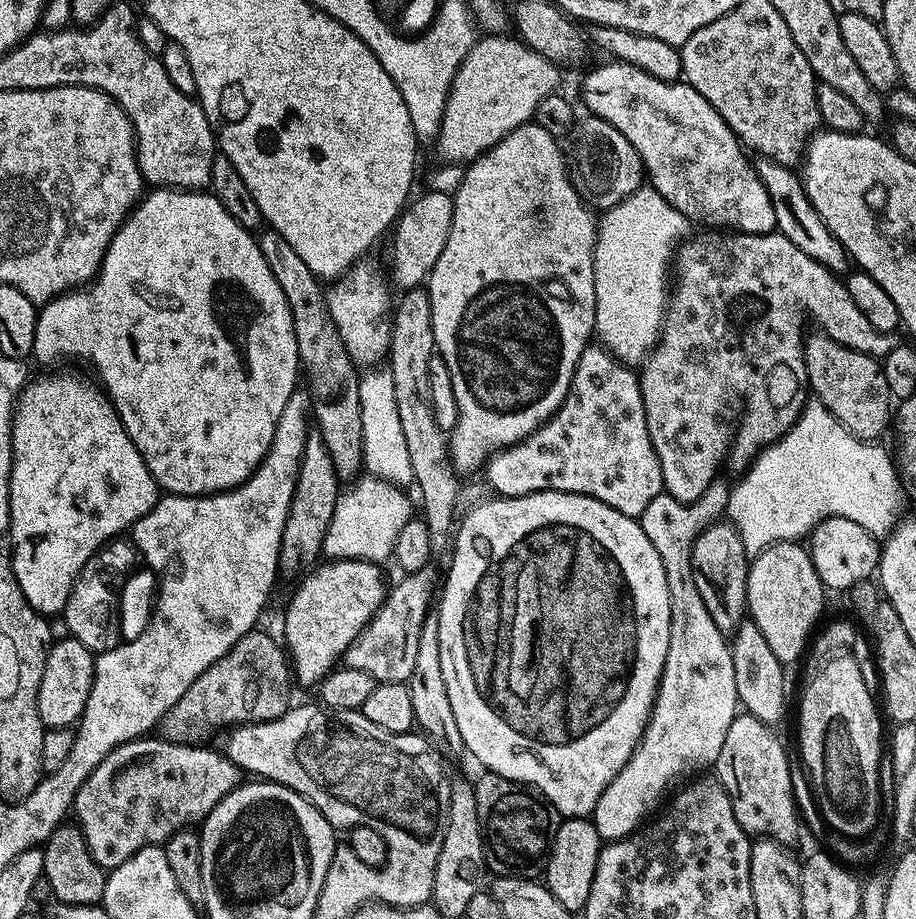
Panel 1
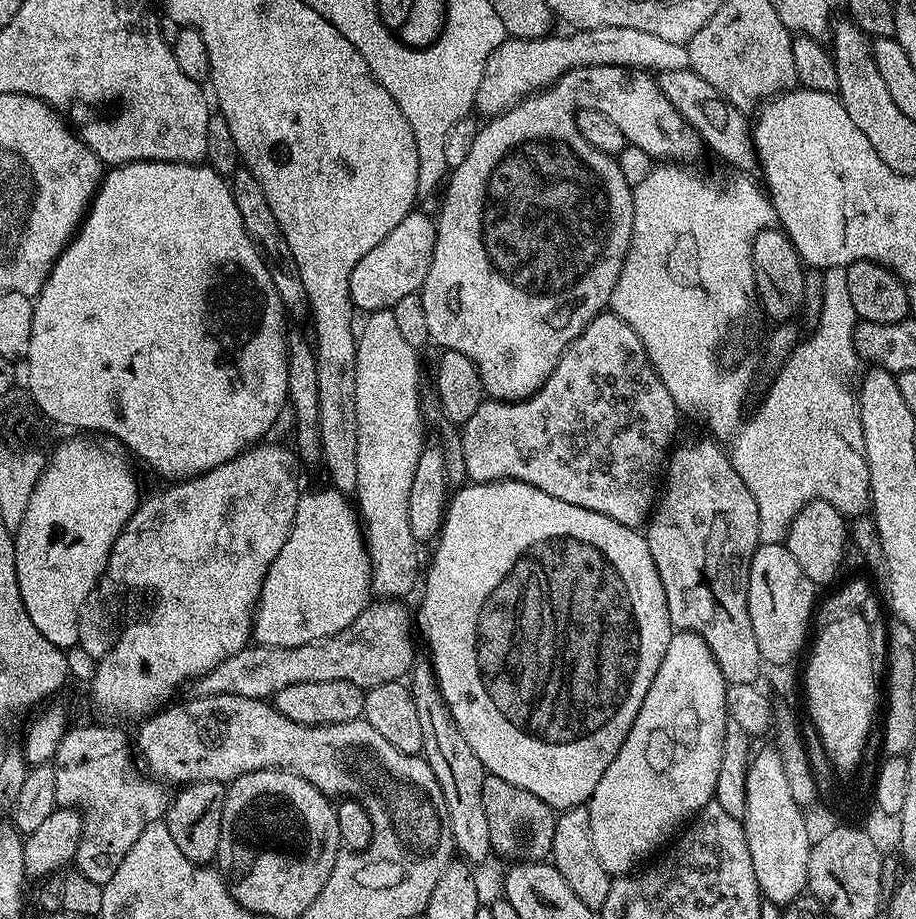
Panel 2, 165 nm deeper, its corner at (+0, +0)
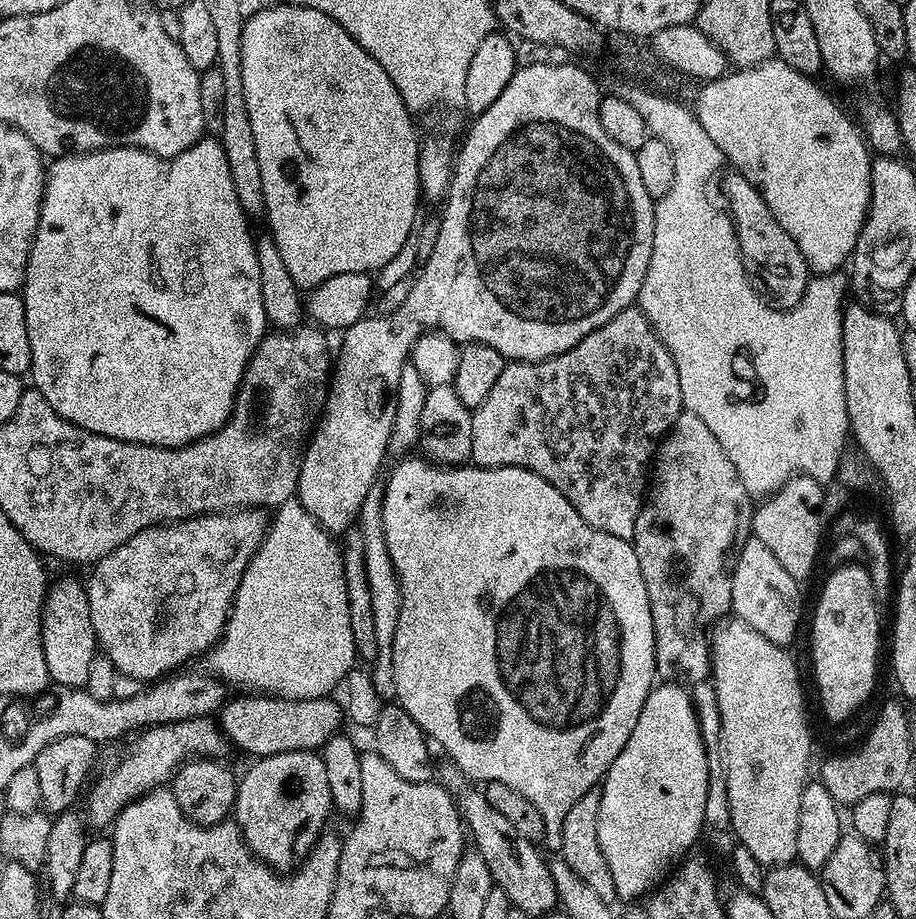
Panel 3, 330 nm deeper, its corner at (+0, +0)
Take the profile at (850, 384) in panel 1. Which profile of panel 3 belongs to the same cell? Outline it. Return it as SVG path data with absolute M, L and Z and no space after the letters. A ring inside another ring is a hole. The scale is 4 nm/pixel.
M728 170L723 173L723 180L723 203L728 215L732 217L732 225L740 243L740 257L749 280L756 285L757 292L777 308L795 308L810 279L810 269L802 258L802 250L798 250L798 246L794 246L794 238L790 238L790 234L778 226L778 218L770 214L770 206L766 206L762 194L754 190L744 175Z

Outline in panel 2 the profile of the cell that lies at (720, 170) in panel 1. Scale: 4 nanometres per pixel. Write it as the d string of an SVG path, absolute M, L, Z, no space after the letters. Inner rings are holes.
M609 64L594 67L575 67L572 71L572 84L564 84L568 80L568 72L556 80L551 87L543 91L533 92L519 104L508 109L500 116L493 116L487 121L488 124L472 140L472 145L468 148L468 153L460 160L460 165L451 169L446 180L444 192L444 205L440 208L438 223L436 225L436 245L434 254L430 262L430 270L426 274L426 282L418 293L420 308L424 311L424 324L428 327L428 332L441 345L444 350L458 350L458 354L466 354L474 366L478 366L478 374L482 378L482 386L485 393L494 400L525 400L528 396L533 396L537 390L544 385L546 378L558 366L560 355L566 351L572 343L579 338L589 324L599 312L605 311L609 307L612 291L618 282L618 274L622 274L624 259L628 253L628 247L632 241L632 227L634 226L634 202L632 201L633 185L626 182L626 178L620 169L620 162L617 157L607 156L602 150L594 150L590 142L582 136L578 130L576 121L570 122L570 115L574 116L579 109L594 109L602 111L610 122L618 125L618 130L622 131L625 141L634 148L638 148L654 160L673 160L684 162L691 160L702 150L700 136L688 123L678 114L674 106L670 105L670 100L661 92L661 88L656 84L655 79L640 69L624 67L611 67ZM573 72L588 72L588 76L620 76L624 84L632 80L636 88L624 88L624 92L616 92L616 96L592 96L592 100L572 100L572 92L580 92L580 76Z

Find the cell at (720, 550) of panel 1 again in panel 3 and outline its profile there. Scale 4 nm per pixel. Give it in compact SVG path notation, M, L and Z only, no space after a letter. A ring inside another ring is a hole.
M687 410L681 411L680 417L672 423L672 428L661 440L660 446L656 450L650 487L647 489L644 505L640 508L638 522L634 526L634 538L631 540L632 548L638 554L638 566L642 566L642 578L646 582L646 592L650 594L650 612L654 618L654 634L656 635L656 674L661 681L675 681L679 677L676 676L679 672L685 676L683 679L688 682L709 679L712 661L709 659L710 636L708 631L732 612L732 572L736 568L736 559L740 556L742 546L752 536L753 511L753 497L749 496L738 470L734 470L734 462L730 462L726 450L722 450L722 442L718 442L718 438L714 438L710 426L706 426L706 422L702 422L702 418L698 418L698 414Z

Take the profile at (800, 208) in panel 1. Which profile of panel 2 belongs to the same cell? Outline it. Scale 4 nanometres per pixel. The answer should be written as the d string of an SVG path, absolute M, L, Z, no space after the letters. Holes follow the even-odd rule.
M691 68L682 70L666 70L655 77L656 84L661 88L662 94L670 100L678 114L700 136L703 147L712 151L720 160L729 164L729 169L740 174L752 174L757 171L756 147L752 141L752 127L741 109L736 108L720 95L706 78L698 78L698 74Z

